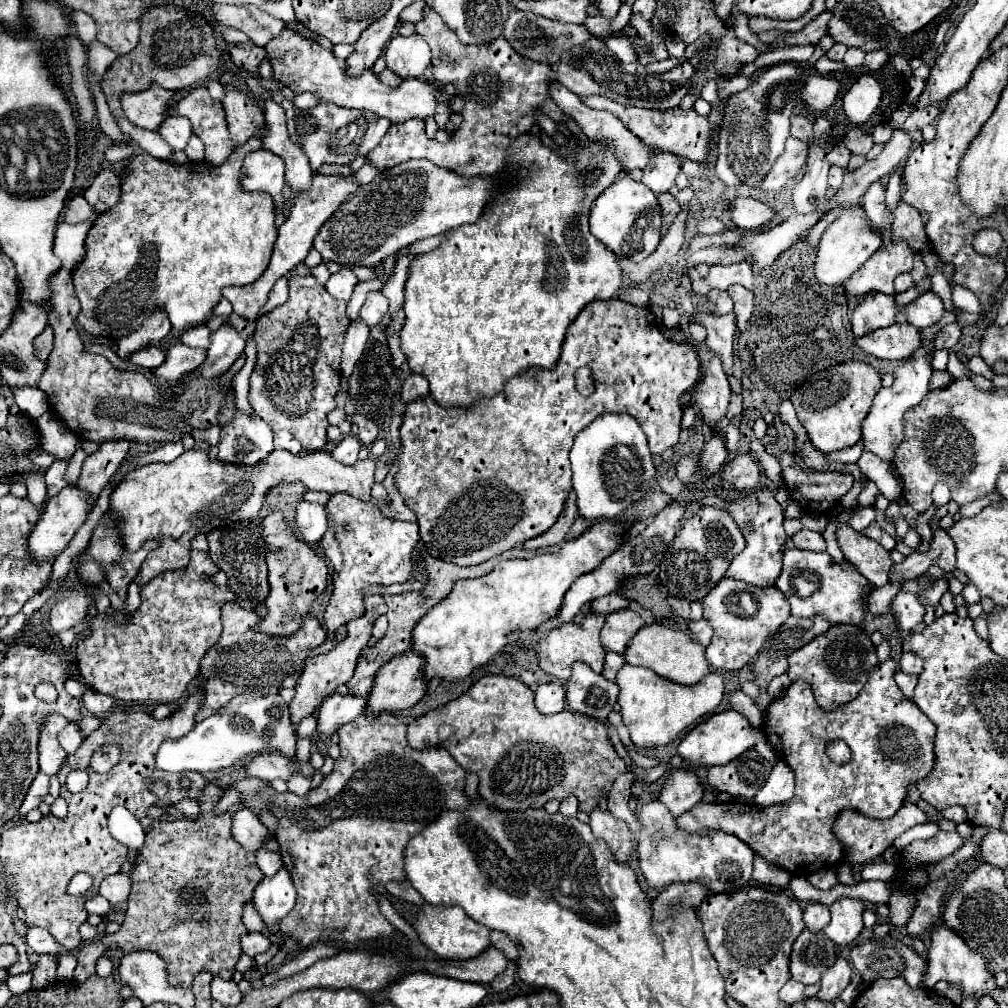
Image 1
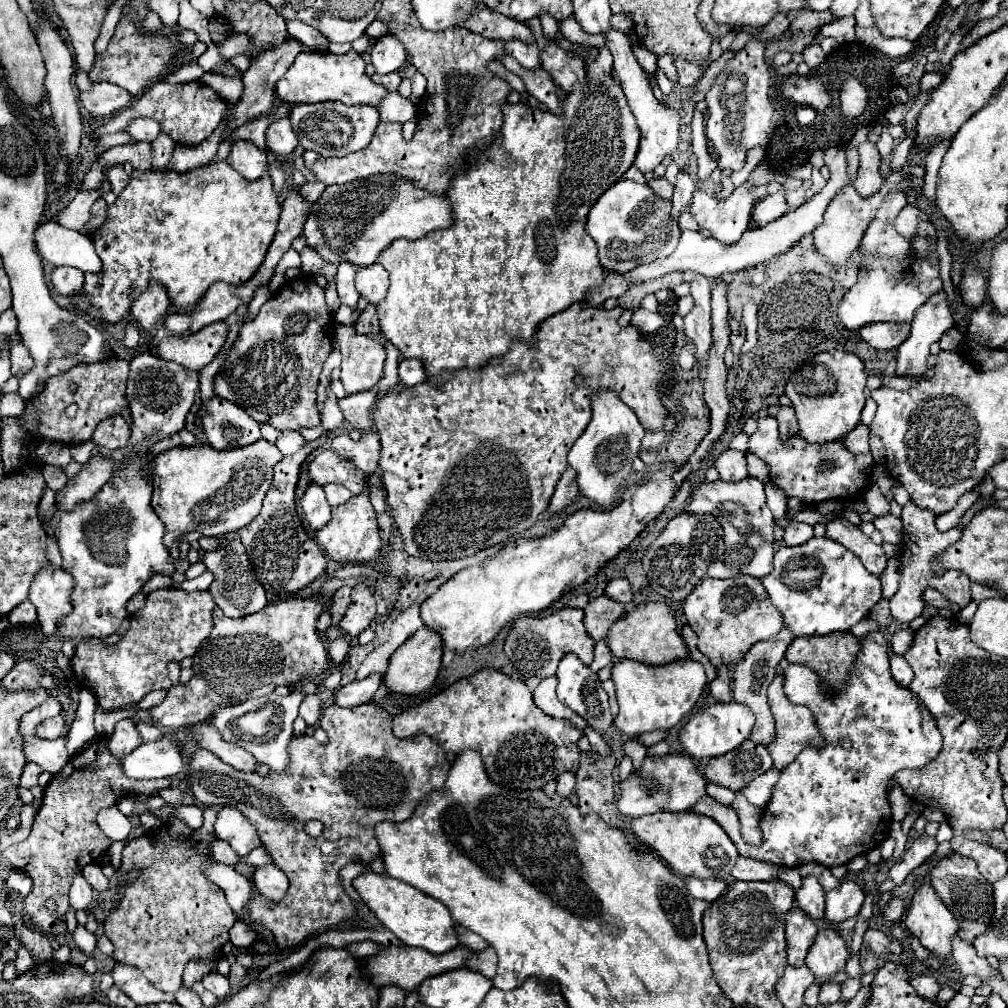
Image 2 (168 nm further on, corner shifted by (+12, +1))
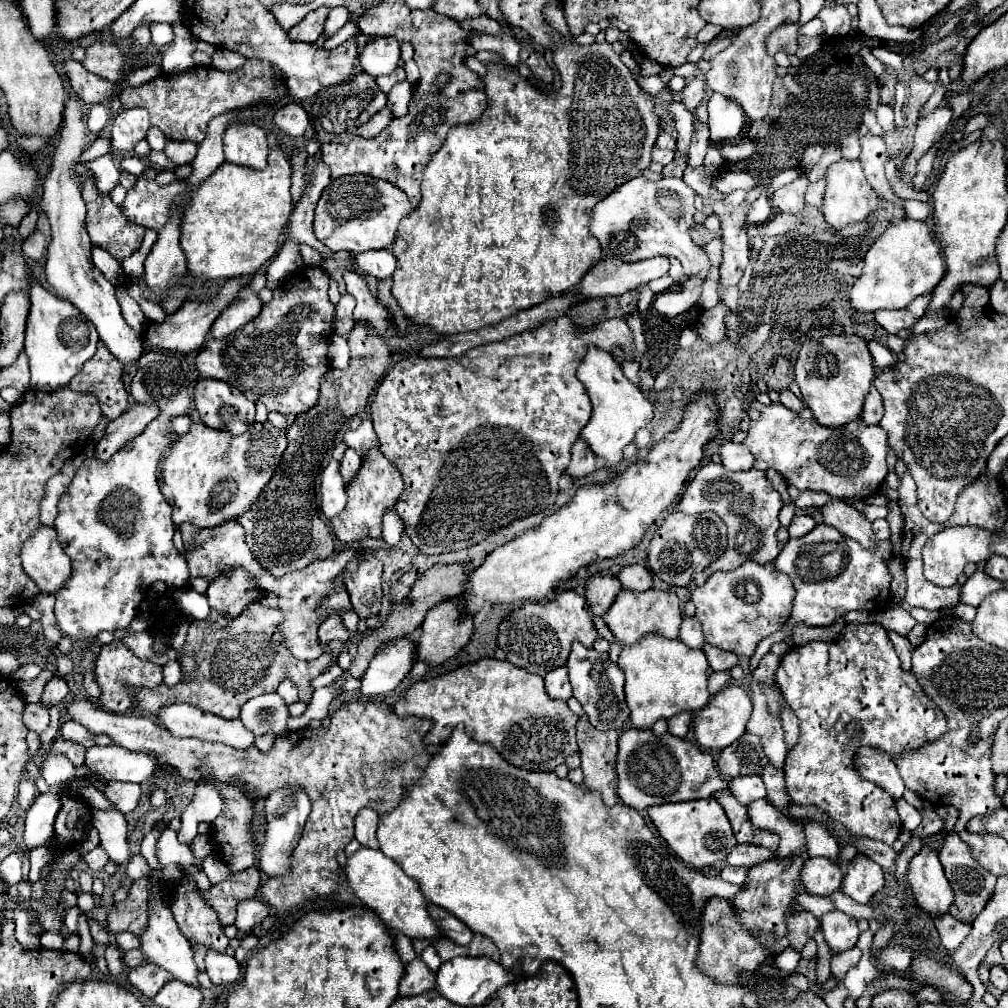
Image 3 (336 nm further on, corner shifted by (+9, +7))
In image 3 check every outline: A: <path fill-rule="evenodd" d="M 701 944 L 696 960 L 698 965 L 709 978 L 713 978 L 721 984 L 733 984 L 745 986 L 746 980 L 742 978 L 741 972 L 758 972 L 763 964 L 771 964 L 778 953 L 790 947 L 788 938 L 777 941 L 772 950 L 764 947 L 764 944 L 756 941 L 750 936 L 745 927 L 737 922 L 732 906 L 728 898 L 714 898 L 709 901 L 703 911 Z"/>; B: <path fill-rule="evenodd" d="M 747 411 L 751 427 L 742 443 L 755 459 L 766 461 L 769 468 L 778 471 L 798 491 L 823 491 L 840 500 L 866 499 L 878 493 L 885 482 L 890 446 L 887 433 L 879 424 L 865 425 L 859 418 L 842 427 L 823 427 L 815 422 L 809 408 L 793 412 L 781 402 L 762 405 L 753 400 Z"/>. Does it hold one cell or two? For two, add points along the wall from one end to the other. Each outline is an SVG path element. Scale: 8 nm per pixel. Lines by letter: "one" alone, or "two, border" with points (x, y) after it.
A: one
B: one

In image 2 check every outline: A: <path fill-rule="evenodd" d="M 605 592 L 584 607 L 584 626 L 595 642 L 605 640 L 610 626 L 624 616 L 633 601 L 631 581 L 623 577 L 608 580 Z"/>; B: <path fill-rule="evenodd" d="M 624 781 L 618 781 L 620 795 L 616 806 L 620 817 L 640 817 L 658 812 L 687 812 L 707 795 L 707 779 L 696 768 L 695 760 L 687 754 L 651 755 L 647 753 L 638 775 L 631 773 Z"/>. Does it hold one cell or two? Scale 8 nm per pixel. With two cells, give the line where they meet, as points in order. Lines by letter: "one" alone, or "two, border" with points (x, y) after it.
A: two, border (604, 594), (616, 600), (627, 605)
B: one

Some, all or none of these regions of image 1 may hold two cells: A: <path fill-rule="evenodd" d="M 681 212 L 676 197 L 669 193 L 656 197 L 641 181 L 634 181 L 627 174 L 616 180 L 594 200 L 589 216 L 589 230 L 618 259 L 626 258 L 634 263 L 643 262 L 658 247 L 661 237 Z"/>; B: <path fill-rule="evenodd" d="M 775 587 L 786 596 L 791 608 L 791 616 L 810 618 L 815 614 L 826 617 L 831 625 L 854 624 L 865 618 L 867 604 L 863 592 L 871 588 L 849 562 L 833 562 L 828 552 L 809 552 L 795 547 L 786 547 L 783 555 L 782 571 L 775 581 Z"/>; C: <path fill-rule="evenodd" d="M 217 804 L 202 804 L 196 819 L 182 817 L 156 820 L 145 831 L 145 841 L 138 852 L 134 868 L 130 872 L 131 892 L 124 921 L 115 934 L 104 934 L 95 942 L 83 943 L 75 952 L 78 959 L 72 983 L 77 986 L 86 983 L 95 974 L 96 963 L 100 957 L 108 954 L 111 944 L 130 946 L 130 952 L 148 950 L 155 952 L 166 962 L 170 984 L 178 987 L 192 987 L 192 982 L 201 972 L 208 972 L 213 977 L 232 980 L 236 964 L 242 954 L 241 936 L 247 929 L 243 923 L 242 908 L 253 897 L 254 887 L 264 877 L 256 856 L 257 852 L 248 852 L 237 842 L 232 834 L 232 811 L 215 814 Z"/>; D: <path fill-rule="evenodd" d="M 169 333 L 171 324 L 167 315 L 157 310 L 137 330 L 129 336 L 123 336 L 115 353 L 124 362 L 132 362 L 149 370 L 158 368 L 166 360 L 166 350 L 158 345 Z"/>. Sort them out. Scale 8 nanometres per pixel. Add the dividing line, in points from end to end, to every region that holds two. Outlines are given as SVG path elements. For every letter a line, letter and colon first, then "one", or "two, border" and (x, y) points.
A: two, border (657, 197), (660, 209), (659, 234), (661, 236)
B: one
C: one
D: two, border (157, 346), (151, 344), (143, 347), (129, 359), (130, 361)

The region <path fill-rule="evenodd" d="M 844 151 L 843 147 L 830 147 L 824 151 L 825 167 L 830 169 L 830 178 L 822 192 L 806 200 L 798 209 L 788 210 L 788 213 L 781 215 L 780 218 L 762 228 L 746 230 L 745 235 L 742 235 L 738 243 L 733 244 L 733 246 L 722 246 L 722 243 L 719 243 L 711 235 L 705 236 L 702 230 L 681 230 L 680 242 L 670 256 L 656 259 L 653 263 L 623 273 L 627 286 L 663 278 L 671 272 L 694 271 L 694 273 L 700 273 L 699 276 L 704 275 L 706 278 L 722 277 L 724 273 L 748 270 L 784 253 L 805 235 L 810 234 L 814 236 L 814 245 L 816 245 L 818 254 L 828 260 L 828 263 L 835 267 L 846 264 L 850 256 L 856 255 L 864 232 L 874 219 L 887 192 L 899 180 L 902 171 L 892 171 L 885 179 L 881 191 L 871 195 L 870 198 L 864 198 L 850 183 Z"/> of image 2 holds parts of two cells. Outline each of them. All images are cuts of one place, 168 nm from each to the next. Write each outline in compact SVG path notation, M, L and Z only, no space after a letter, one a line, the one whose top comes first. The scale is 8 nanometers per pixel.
M830 147L830 149L824 151L825 167L830 169L830 178L822 192L806 200L798 209L788 210L788 213L781 215L780 218L764 225L762 228L746 230L745 235L742 235L738 243L733 244L733 246L722 246L722 243L719 243L711 235L705 236L702 230L681 230L680 242L670 256L656 259L653 263L645 264L636 267L633 271L623 273L627 286L663 278L663 276L671 272L694 271L694 273L700 273L699 276L704 275L704 278L722 277L724 273L734 273L734 271L758 267L770 261L773 257L784 253L805 235L810 235L814 232L814 228L822 223L824 213L834 195L837 195L838 191L842 190L842 187L850 183L844 151L843 147Z
M902 171L893 172L885 179L881 191L878 191L875 195L871 195L870 198L864 198L859 195L856 188L851 183L842 187L841 191L838 191L837 195L834 195L829 207L827 207L823 221L820 225L814 228L814 232L811 234L814 236L814 245L818 250L818 254L822 255L828 263L831 263L835 267L840 267L848 262L850 256L856 255L859 250L859 245L863 238L864 232L868 225L870 225L872 219L874 219L876 212L882 204L882 200L885 199L885 195L890 191L891 187L897 183Z

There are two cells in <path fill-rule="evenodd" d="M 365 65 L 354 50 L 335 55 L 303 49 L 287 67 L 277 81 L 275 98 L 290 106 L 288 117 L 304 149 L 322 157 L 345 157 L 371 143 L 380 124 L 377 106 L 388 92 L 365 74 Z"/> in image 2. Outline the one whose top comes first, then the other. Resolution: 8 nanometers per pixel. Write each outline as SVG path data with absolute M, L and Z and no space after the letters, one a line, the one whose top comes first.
M303 49L296 55L294 62L287 67L286 73L277 81L275 98L293 107L323 101L342 101L346 105L369 104L378 106L387 96L386 87L379 86L365 74L366 62L360 53L354 50L335 55L328 51L320 52Z
M323 101L290 107L290 122L306 150L315 151L322 157L345 157L361 151L371 143L380 124L377 106L369 104L346 105L342 101Z

